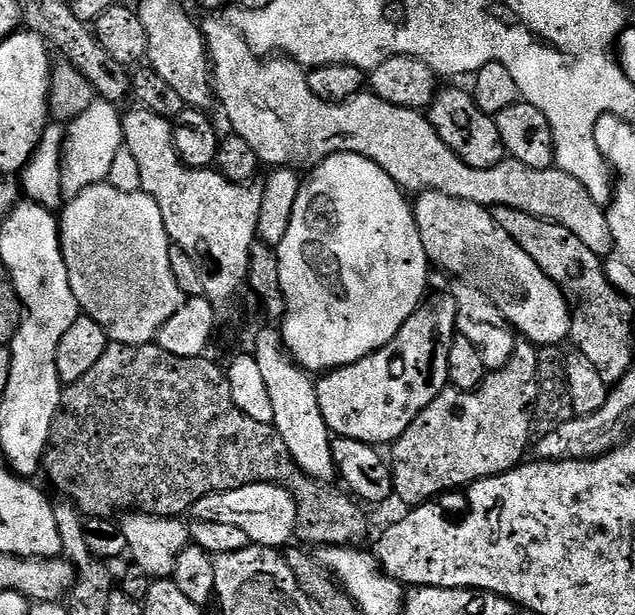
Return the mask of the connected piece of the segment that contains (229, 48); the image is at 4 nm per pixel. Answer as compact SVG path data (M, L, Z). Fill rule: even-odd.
M206 18L200 24L212 61L216 100L217 103L222 103L222 108L226 111L226 120L230 123L229 131L244 138L244 142L248 142L248 146L256 150L263 165L310 170L322 164L332 154L356 154L376 162L376 166L380 166L380 170L384 170L384 174L391 176L399 188L407 193L439 192L452 198L460 198L464 202L476 202L482 208L491 210L500 206L512 206L512 210L524 210L524 214L532 214L541 220L551 220L554 224L564 226L564 230L572 230L572 234L576 234L576 238L580 238L580 242L584 242L584 246L588 246L592 254L606 258L614 252L614 239L612 230L608 230L606 208L598 204L592 194L588 194L588 190L584 190L584 186L580 186L580 182L572 178L572 174L564 174L557 166L532 170L532 166L524 166L509 158L488 170L476 170L456 158L456 154L452 154L452 150L448 150L448 146L440 142L440 134L436 134L429 119L419 109L392 106L392 102L384 102L369 90L359 92L351 100L341 100L339 104L316 98L316 94L312 94L312 86L308 86L306 81L307 69L289 58L257 56L233 24L225 19L218 19L222 18Z

